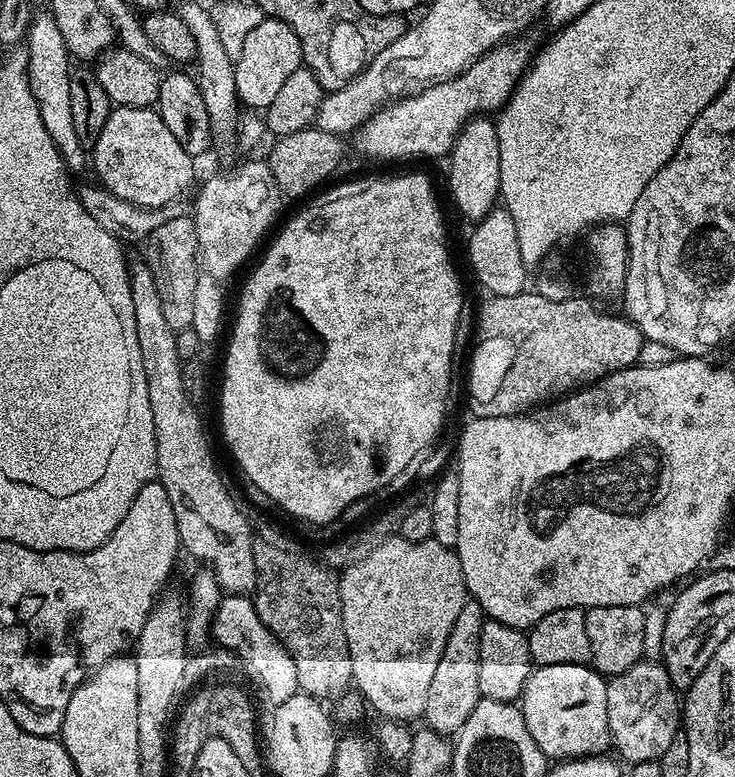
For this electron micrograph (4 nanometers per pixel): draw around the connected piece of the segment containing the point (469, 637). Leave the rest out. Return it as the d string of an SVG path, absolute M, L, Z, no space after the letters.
M465 602L454 622L454 630L450 630L450 638L446 638L446 650L442 650L442 658L434 670L434 679L430 681L422 717L423 723L440 736L448 738L459 732L466 718L474 714L474 706L478 706L482 699L478 686L479 638L485 621L479 604Z

